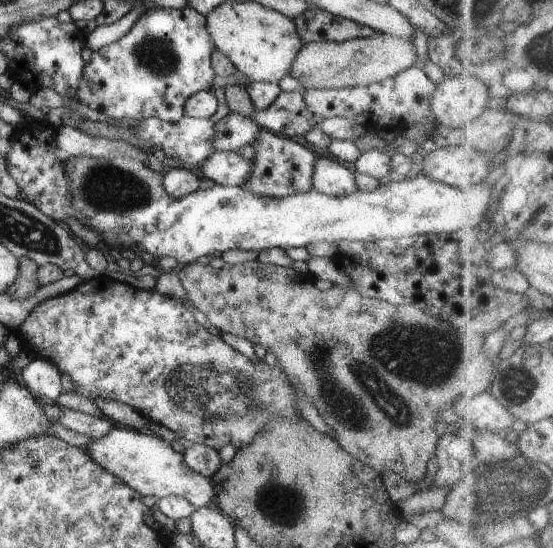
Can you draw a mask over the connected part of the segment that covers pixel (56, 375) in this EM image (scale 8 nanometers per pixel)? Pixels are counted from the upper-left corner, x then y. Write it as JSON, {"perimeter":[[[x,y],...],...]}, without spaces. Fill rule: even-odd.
{"perimeter":[[[33,359],[21,371],[20,383],[39,400],[46,397],[56,402],[63,393],[62,375],[47,361]]]}

